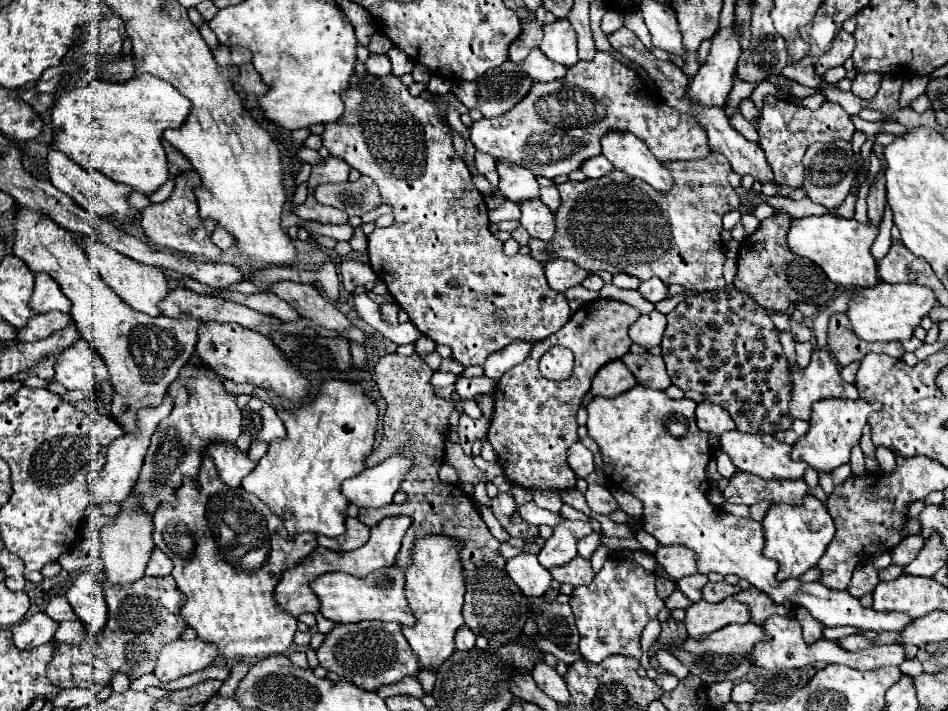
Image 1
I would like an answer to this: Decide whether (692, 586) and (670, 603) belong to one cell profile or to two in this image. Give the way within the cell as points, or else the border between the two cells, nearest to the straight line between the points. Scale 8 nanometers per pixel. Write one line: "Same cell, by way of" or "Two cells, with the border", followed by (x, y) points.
Two cells, with the border (677, 589), (692, 602)

